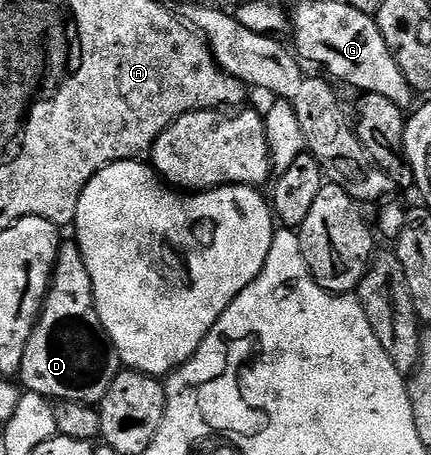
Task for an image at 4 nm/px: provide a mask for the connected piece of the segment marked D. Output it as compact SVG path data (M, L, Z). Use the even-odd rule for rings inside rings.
M62 241L61 249L57 252L57 263L53 265L49 293L45 296L41 313L37 316L37 322L27 340L27 348L23 352L20 385L26 391L42 394L50 400L100 404L103 396L107 396L107 388L111 388L111 380L115 380L115 376L120 374L122 369L122 360L117 355L113 341L106 336L93 305L91 276L87 272L87 264L83 260L81 249L77 247L76 241Z

